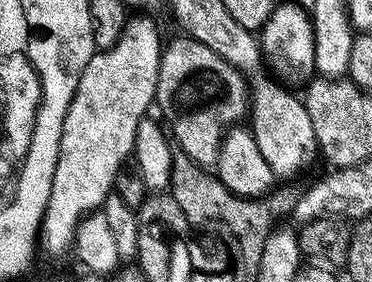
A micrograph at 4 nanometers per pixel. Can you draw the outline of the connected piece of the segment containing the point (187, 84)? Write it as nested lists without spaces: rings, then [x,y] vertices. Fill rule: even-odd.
[[[181,37],[163,52],[156,90],[155,106],[164,110],[163,118],[172,122],[171,134],[179,150],[189,155],[199,167],[212,169],[219,164],[220,147],[224,136],[237,125],[243,124],[250,115],[250,83],[244,75],[231,67],[226,60],[196,39]]]

